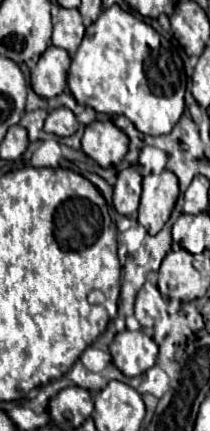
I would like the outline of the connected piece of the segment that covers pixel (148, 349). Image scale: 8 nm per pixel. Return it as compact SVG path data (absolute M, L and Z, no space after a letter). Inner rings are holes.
M121 331L109 345L113 365L127 377L143 375L157 361L157 343L143 331Z

